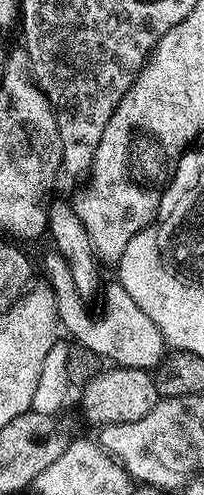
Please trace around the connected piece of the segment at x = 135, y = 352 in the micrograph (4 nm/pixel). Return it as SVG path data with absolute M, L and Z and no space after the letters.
M53 249L47 251L47 255L42 259L42 267L46 270L47 281L50 282L47 283L49 290L54 292L58 321L61 330L65 334L67 331L75 344L78 342L80 346L87 347L92 354L99 355L102 359L111 359L111 364L144 371L157 368L167 358L166 338L162 336L152 317L148 317L148 313L144 313L144 309L140 309L140 305L132 301L128 289L124 289L122 283L111 281L107 287L105 284L106 312L103 313L102 319L94 320L86 308L87 300L76 289L76 281L72 281L72 273L68 269L66 259Z

